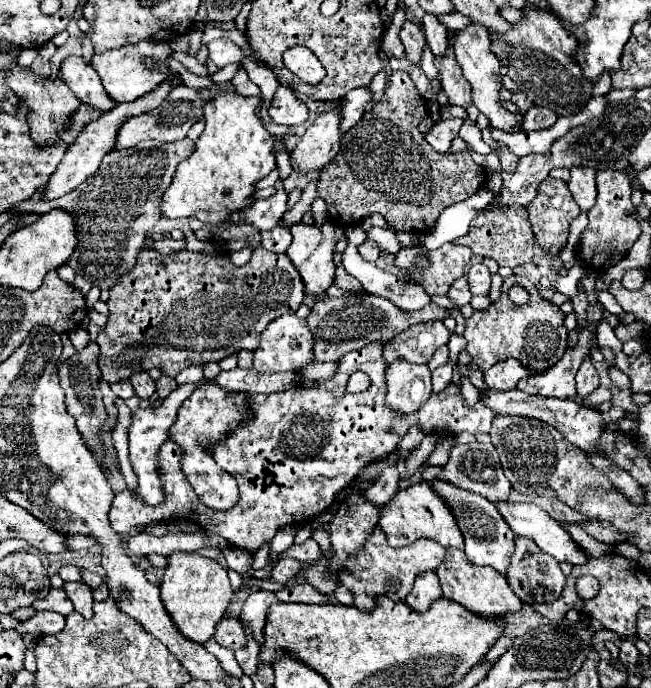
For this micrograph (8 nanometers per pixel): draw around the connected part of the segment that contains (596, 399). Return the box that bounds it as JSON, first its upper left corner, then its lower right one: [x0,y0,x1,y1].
[584,386,612,406]

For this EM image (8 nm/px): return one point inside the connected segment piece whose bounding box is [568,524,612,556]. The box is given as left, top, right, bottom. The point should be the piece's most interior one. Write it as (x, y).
(594, 547)

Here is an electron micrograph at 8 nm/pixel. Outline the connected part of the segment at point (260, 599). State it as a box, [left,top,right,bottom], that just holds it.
[242,590,278,644]

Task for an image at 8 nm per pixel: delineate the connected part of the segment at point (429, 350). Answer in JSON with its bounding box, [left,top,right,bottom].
[384,320,450,366]

